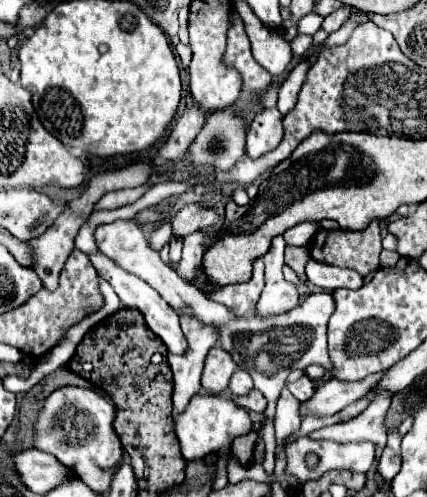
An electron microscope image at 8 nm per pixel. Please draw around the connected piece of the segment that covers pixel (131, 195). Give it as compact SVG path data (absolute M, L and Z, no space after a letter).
M144 185L144 187L138 187L138 189L122 189L122 191L106 193L106 195L94 205L94 211L100 211L100 209L118 209L118 207L130 205L130 203L138 201L150 187L152 187L152 185Z

